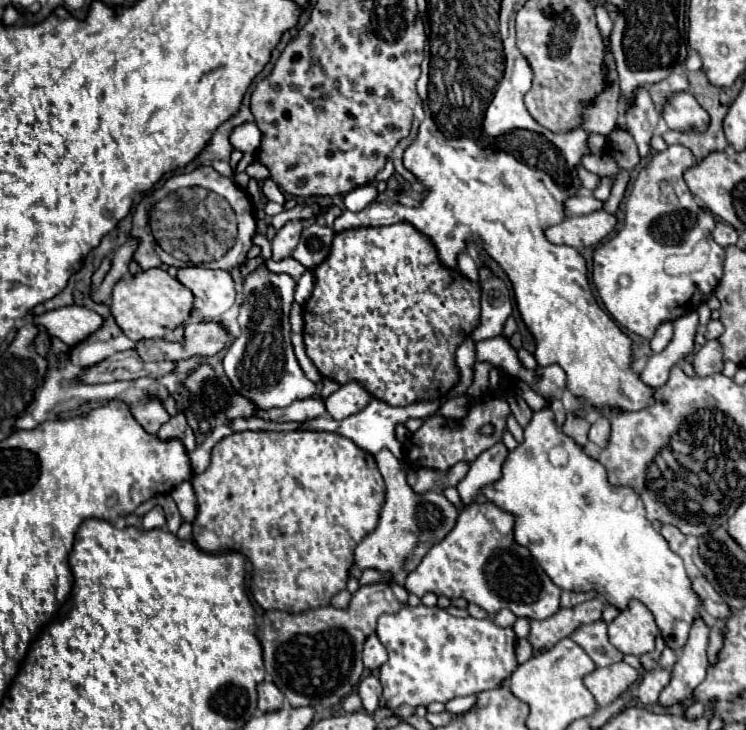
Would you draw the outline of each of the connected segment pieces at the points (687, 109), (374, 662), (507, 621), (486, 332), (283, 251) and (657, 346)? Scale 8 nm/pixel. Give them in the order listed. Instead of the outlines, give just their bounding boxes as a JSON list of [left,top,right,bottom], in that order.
[[661,91,709,131],[363,635,387,669],[493,609,515,627],[471,265,513,339],[271,221,301,261],[650,322,673,350]]

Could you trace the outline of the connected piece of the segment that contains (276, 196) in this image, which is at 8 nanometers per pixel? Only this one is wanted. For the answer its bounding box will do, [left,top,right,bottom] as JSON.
[261,179,285,205]

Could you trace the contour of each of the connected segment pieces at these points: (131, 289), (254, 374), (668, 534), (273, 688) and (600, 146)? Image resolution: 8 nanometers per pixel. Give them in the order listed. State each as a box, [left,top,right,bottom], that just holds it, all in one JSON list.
[[109,267,193,341],[223,265,317,407],[659,525,687,551],[257,681,285,711],[587,133,607,153]]

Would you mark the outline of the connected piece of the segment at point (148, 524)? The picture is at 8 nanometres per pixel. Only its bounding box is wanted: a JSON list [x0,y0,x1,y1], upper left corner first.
[143,507,165,529]

